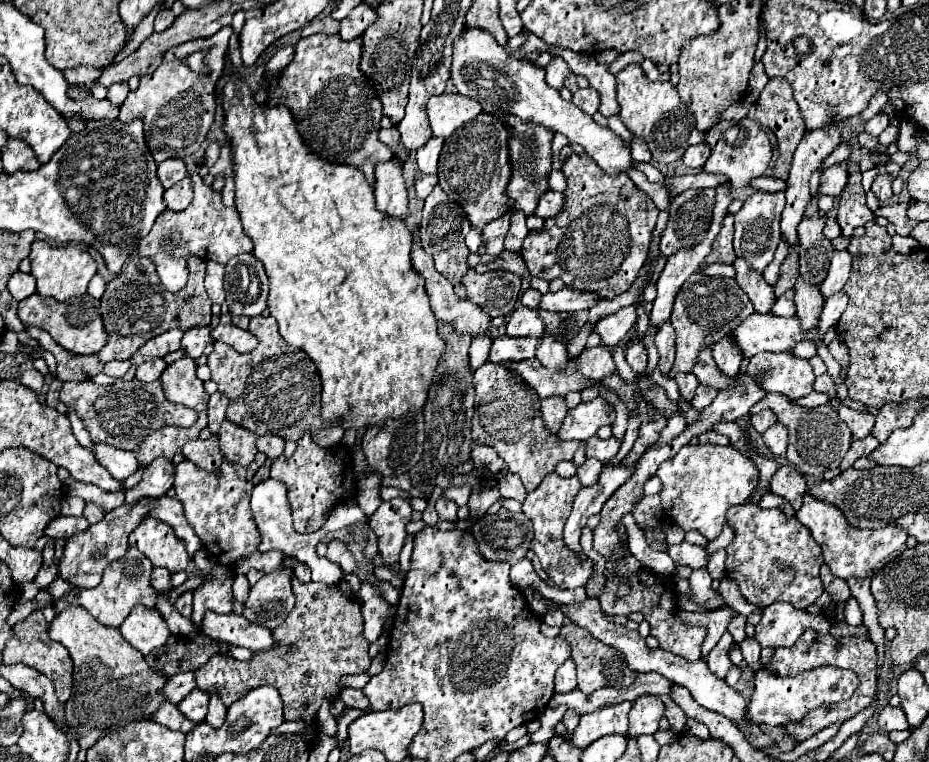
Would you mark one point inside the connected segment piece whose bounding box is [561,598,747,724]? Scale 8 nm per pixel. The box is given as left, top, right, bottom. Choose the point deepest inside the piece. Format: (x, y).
(710, 692)

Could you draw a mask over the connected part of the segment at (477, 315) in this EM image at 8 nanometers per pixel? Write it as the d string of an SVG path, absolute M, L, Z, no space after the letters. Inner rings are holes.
M419 236L413 238L413 252L411 252L411 260L413 260L413 266L415 270L425 278L425 288L427 288L427 294L429 294L429 300L431 300L431 310L433 314L437 316L437 320L441 320L443 324L449 324L455 332L459 334L469 334L469 336L489 336L489 328L491 328L491 316L487 312L481 312L481 308L477 308L475 304L471 304L469 300L461 298L453 284L441 276L435 266L433 266L433 258L429 254L425 254L425 250L421 248L421 242L419 242Z

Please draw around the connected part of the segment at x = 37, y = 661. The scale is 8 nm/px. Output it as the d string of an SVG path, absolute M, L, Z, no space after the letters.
M41 610L31 612L23 622L15 624L13 626L13 638L7 640L5 650L3 650L3 662L5 664L19 664L21 662L21 664L27 664L27 666L35 668L43 676L49 676L49 680L55 686L57 700L59 702L67 702L69 696L71 696L73 662L69 660L69 652L61 644L49 640L49 636L45 634L45 626L47 626L47 622L45 622L45 616L43 616Z

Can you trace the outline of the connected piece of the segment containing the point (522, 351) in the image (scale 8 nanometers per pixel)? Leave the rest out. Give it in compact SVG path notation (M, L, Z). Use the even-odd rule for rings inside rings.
M499 336L491 344L489 360L495 364L499 364L501 360L529 360L535 356L539 344L541 344L541 338Z

